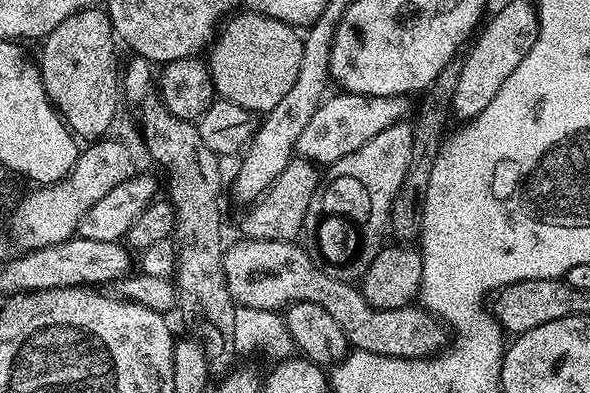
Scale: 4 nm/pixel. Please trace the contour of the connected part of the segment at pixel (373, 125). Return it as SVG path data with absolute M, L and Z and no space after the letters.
M349 93L337 94L331 94L322 100L311 121L305 126L304 133L299 135L297 154L315 165L329 165L340 161L340 157L348 157L348 153L356 153L360 145L368 145L368 141L372 141L376 133L384 133L388 125L403 122L410 111L411 100L405 95L372 97Z

